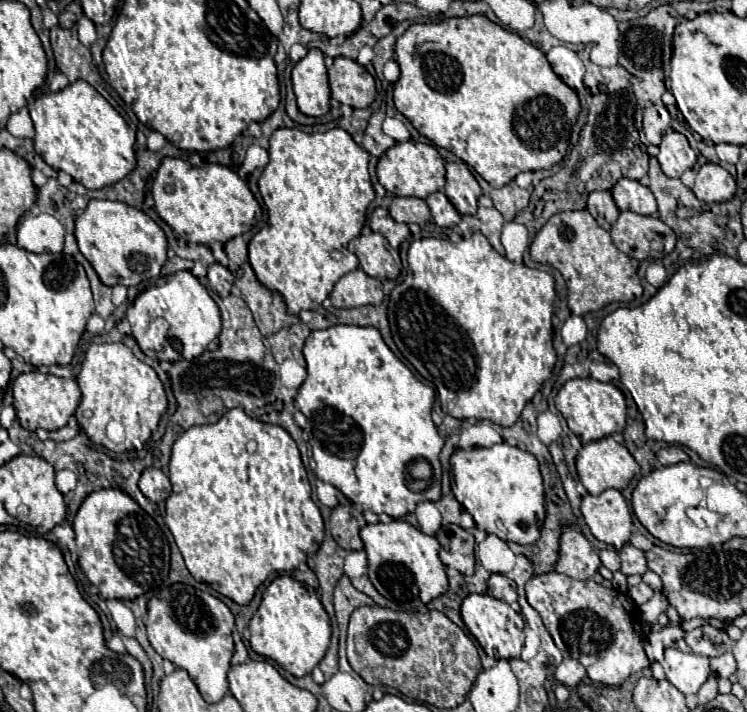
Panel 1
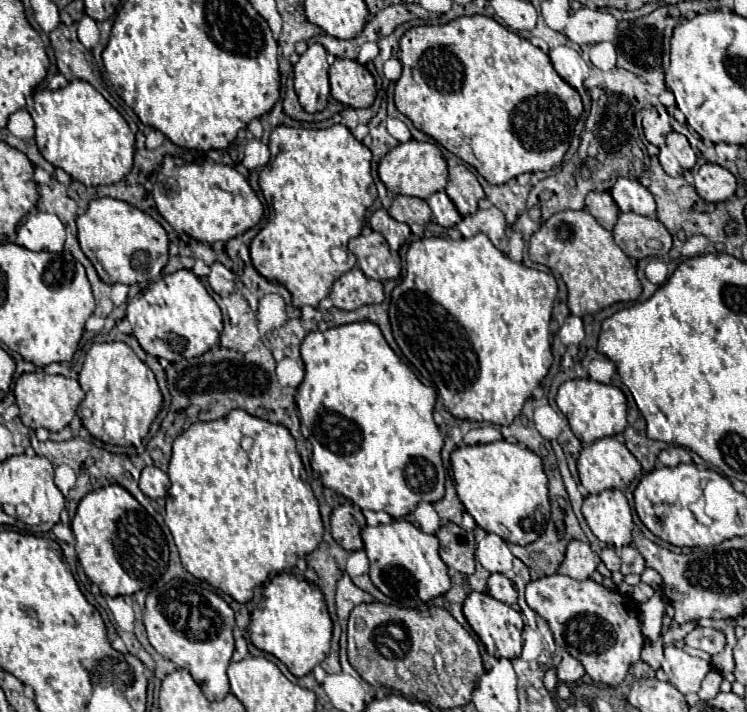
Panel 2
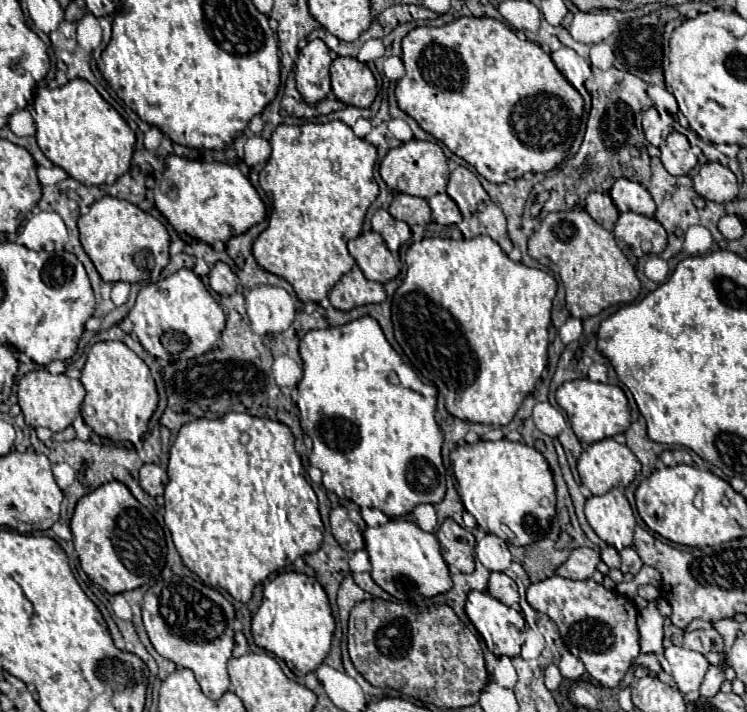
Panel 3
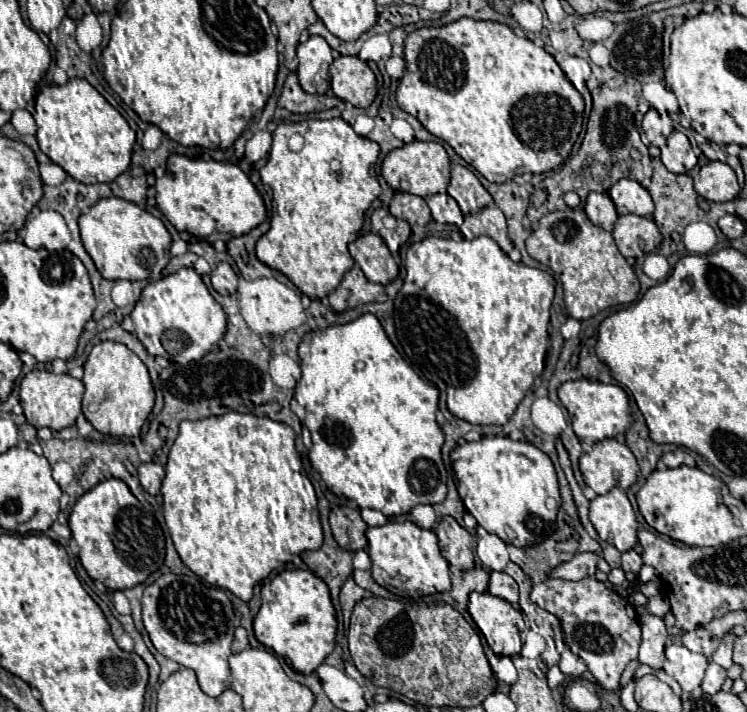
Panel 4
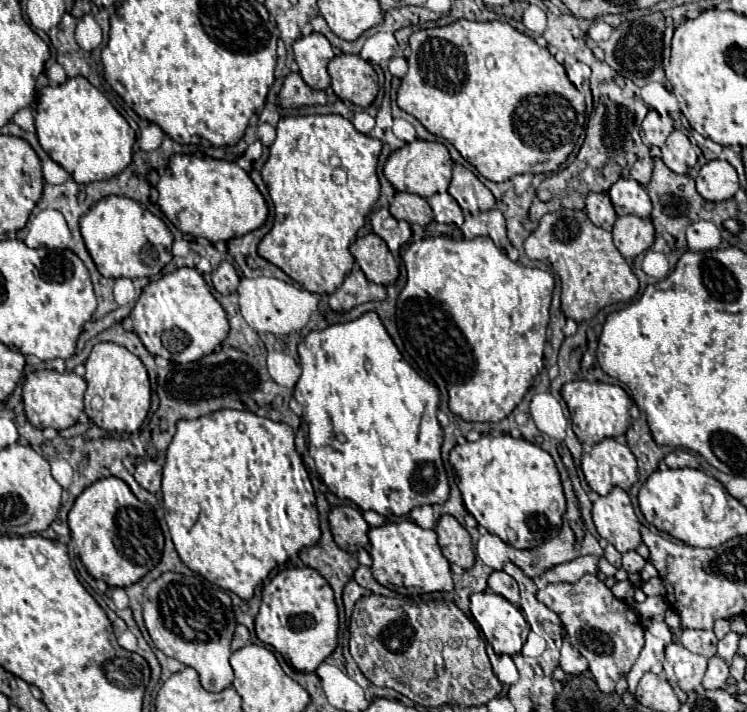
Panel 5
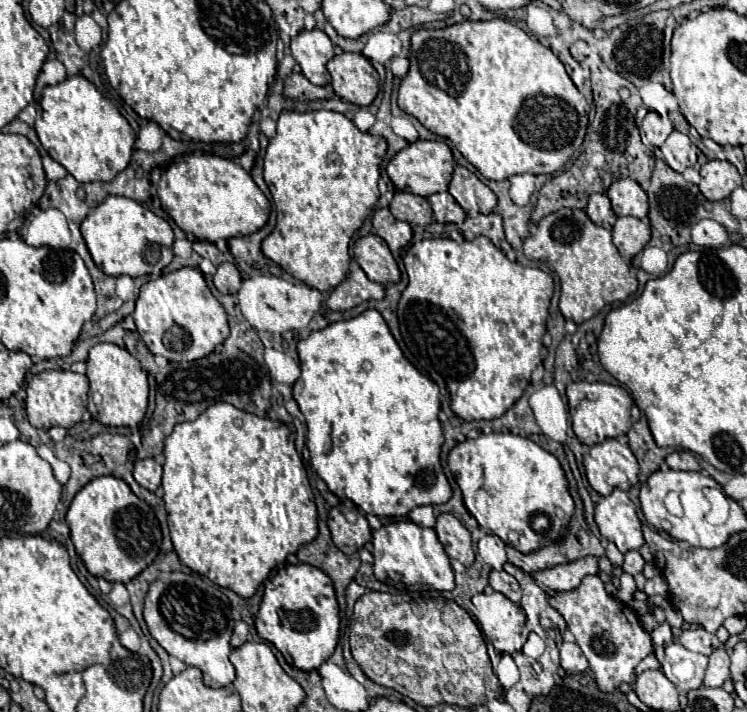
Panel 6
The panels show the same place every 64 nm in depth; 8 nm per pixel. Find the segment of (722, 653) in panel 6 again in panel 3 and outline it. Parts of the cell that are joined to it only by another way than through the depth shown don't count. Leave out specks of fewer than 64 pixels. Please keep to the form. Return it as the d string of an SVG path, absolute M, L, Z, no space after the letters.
M710 666L704 680L702 680L702 686L700 686L700 694L702 696L716 696L720 692L720 686L724 682L724 668L720 666Z

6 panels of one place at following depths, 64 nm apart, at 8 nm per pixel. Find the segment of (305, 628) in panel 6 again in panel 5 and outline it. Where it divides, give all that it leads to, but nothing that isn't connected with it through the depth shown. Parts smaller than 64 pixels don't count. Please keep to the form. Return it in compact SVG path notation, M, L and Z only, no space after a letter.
M308 566L280 570L262 588L256 636L264 644L274 646L296 670L314 672L334 652L338 638L338 608L328 580Z

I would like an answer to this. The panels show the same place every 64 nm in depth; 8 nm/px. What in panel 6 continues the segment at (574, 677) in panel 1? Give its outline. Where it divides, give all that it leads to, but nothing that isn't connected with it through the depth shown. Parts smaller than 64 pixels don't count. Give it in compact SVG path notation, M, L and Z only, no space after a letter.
M564 642L560 646L560 666L566 672L584 672L588 668L588 660L586 656L580 652L578 644L572 642Z

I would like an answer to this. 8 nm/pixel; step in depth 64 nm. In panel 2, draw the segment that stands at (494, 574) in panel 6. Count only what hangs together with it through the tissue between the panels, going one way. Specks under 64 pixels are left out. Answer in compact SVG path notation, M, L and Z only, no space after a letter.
M490 574L488 578L488 594L494 596L496 600L512 606L518 600L518 592L512 584L510 578L506 578L504 574Z

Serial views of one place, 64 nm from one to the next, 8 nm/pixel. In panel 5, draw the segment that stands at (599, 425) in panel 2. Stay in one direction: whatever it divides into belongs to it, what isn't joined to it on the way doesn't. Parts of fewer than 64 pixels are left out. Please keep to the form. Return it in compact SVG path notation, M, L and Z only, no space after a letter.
M574 380L564 384L562 396L568 404L570 418L572 418L572 430L584 444L598 444L604 438L614 438L620 434L626 434L630 426L630 406L632 400L624 392L622 386L616 384L602 384L602 382L588 382L588 380Z

